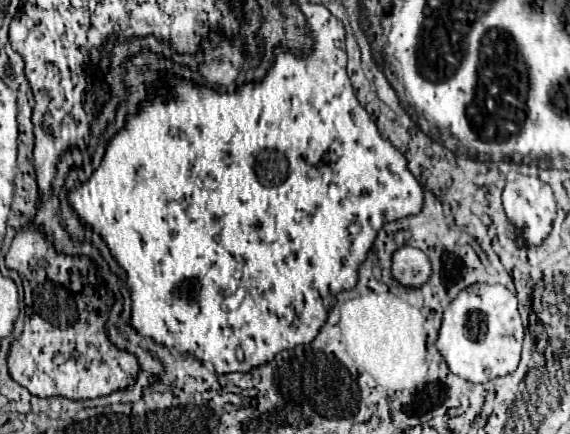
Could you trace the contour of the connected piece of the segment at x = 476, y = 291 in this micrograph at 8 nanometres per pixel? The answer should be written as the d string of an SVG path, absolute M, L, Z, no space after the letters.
M472 284L448 304L434 344L454 374L470 382L488 382L516 370L524 335L516 296L506 286Z

